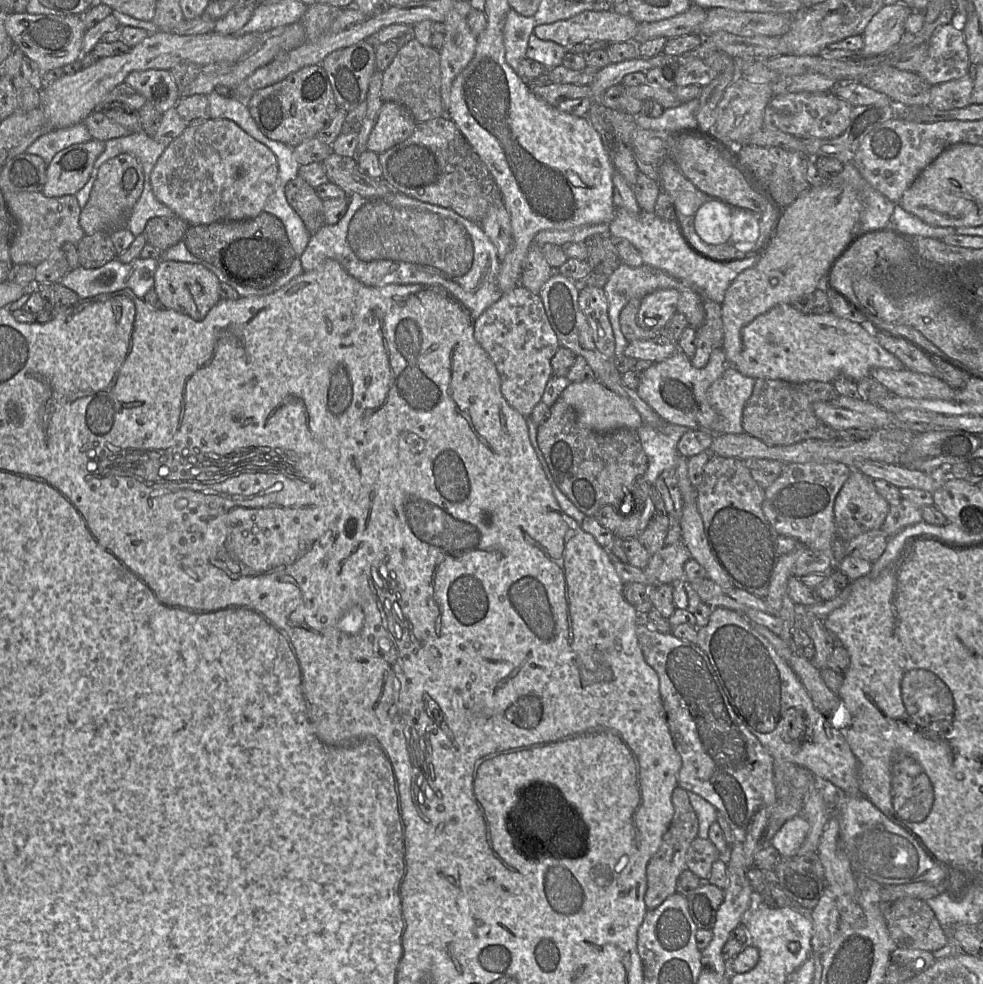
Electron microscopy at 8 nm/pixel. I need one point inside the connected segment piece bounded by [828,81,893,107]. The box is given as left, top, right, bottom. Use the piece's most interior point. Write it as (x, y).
(853, 92)

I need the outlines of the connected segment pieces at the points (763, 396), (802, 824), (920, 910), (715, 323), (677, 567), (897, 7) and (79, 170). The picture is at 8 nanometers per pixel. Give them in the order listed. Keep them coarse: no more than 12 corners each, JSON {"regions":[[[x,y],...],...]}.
{"regions":[[[755,379],[744,432],[769,446],[839,438],[831,383]],[[787,820],[771,839],[782,857],[791,857],[804,842],[809,823]],[[904,897],[885,911],[901,948],[934,952],[948,938],[924,900]],[[703,297],[705,322],[695,329],[697,369],[723,348],[721,305]],[[682,541],[651,555],[648,585],[674,585],[684,578],[690,553]],[[901,1],[882,7],[862,33],[861,55],[896,46],[912,12]],[[104,141],[58,152],[47,165],[42,193],[75,195],[89,180]]]}

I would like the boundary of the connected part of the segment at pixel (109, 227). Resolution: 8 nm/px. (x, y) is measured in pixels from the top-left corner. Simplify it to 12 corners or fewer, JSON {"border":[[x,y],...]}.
{"border":[[120,154],[97,172],[81,209],[86,235],[127,227],[144,187],[139,161]]}

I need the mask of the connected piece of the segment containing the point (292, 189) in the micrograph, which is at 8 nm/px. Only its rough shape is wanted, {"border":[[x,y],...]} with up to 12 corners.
{"border":[[296,177],[285,196],[310,235],[324,225],[323,200]]}

